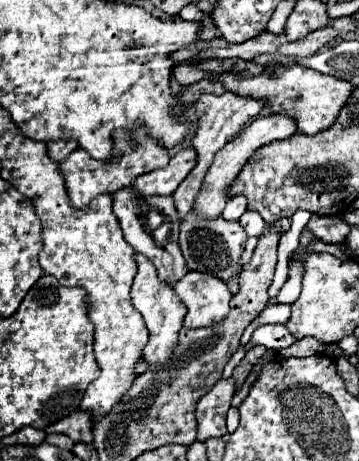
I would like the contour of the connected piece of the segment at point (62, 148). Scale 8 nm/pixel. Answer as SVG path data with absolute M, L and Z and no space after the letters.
M56 141L56 143L48 143L48 155L54 157L54 161L64 161L74 149L76 149L76 141Z

